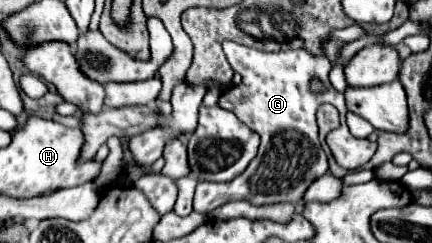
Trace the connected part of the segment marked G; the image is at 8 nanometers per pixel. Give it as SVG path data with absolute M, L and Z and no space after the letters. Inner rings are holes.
M233 41L223 43L223 51L227 55L229 65L233 71L237 71L243 81L237 87L229 87L221 93L217 105L223 109L235 113L247 127L257 131L261 135L261 149L257 157L249 163L249 167L227 183L209 183L199 181L193 209L197 213L209 215L207 211L213 211L229 201L249 201L253 205L269 205L269 203L281 203L301 201L305 189L323 173L327 173L327 155L321 149L319 137L317 137L317 123L315 123L315 111L321 103L331 103L337 108L340 115L340 125L335 131L327 135L327 145L337 159L337 163L349 171L359 169L365 165L377 151L377 143L367 138L353 137L346 125L345 97L329 83L329 69L331 63L327 57L313 57L305 49L301 51L281 51L281 53L265 53L257 49L243 47ZM311 77L319 77L327 91L321 95L313 95L309 91Z

